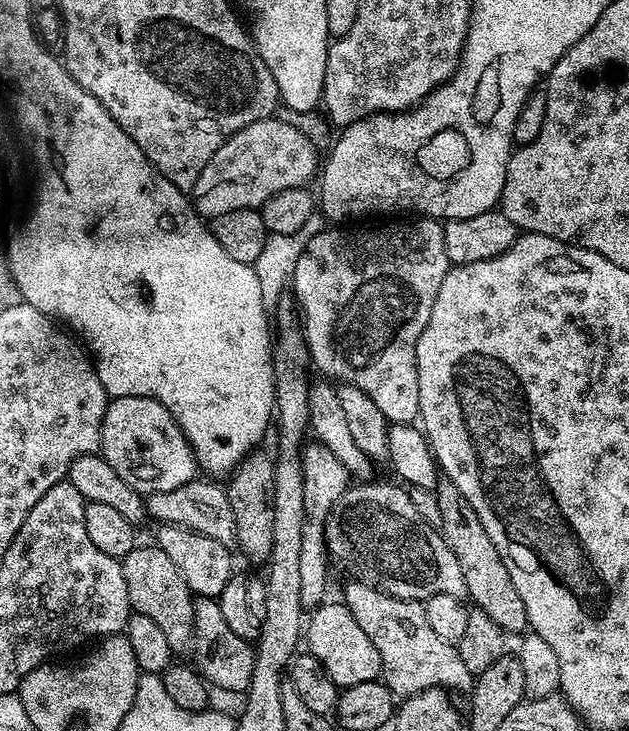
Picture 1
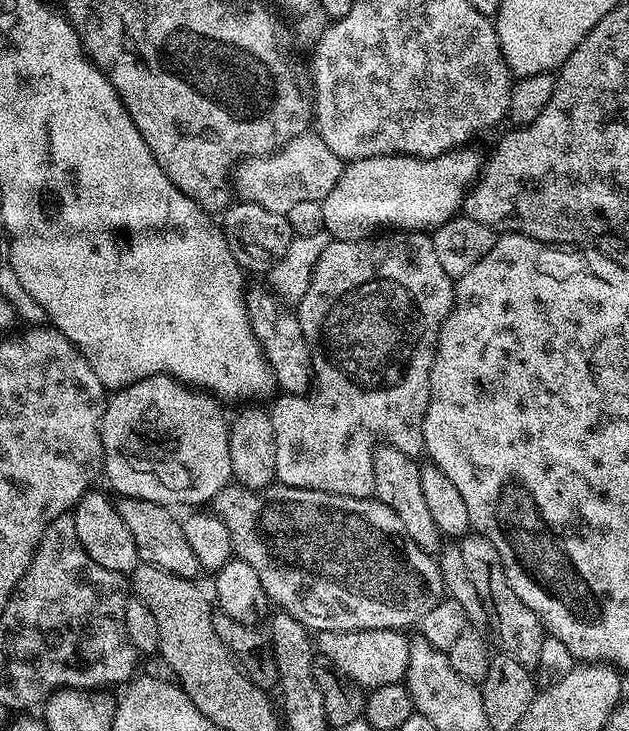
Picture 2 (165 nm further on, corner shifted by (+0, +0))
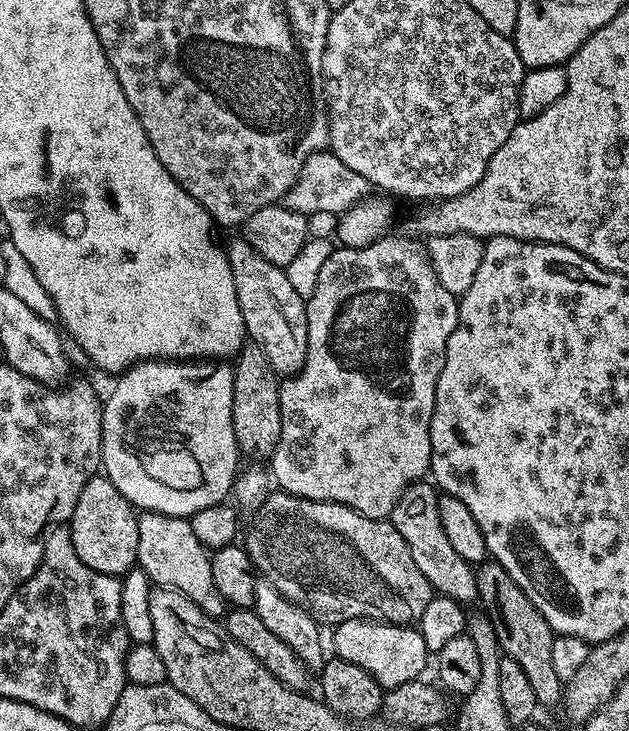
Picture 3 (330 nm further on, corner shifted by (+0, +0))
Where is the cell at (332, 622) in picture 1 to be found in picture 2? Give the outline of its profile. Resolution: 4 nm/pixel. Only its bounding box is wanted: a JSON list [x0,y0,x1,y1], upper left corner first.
[318,628,410,690]

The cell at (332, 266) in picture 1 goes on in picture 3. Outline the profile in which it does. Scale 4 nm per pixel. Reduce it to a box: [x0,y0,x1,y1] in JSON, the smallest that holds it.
[270,234,460,520]

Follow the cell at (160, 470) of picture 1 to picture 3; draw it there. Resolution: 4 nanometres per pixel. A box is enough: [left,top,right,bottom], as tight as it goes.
[100,358,238,518]

